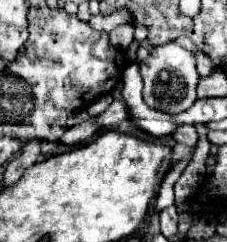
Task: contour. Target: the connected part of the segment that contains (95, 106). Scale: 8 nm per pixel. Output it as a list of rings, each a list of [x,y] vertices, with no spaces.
[[[101,95],[99,99],[95,99],[95,103],[91,103],[91,105],[87,107],[89,117],[97,117],[97,115],[101,115],[101,113],[111,105],[111,101],[113,101],[111,95]]]

